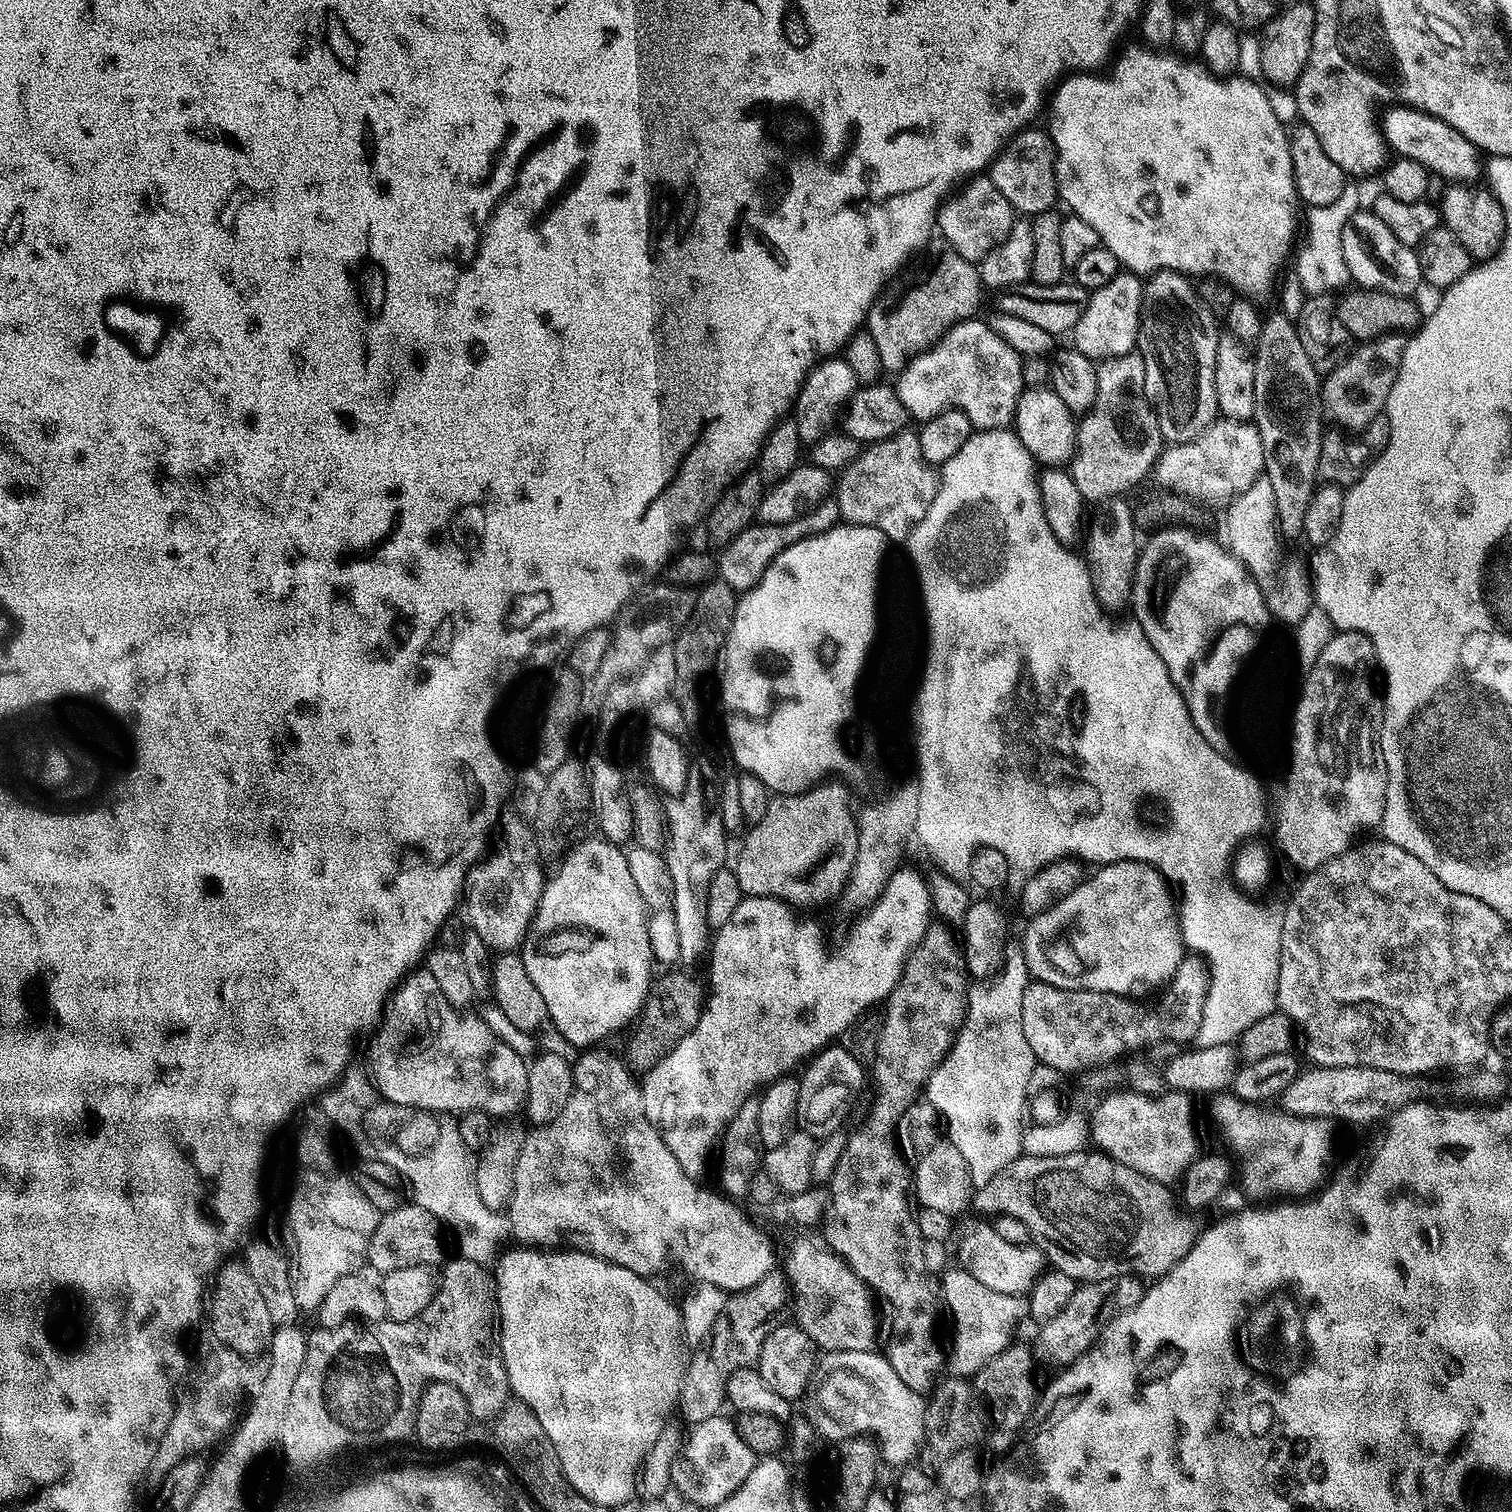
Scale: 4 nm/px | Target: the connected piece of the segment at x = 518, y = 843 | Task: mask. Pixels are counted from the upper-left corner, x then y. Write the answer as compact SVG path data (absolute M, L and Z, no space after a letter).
M505 811L498 832L499 828L500 841L496 849L469 867L464 875L462 893L462 908L468 911L467 927L476 930L482 942L496 954L516 952L524 943L524 935L536 917L546 879L546 871L540 865L542 853L536 841L535 827L529 821L527 824L518 813Z

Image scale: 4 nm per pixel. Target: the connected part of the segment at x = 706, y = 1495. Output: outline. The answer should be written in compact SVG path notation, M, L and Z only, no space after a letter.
M724 1414L706 1418L706 1422L695 1425L689 1432L692 1433L683 1441L680 1457L676 1459L672 1467L672 1488L680 1491L685 1496L683 1499L687 1503L696 1505L697 1509L712 1510L716 1505L726 1502L726 1498L730 1498L730 1494L737 1492L742 1484L750 1478L758 1457L755 1452L750 1450L750 1446L746 1446L746 1442L742 1442L735 1423L729 1417L727 1420Z

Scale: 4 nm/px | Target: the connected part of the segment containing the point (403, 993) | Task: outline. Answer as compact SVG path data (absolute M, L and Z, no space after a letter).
M420 966L408 972L404 979L393 988L392 994L388 997L384 1011L380 1013L380 1019L375 1025L372 1034L372 1041L368 1044L366 1069L375 1091L385 1100L394 1102L398 1106L406 1106L421 1112L434 1112L437 1114L445 1114L444 1112L456 1112L455 1114L485 1112L486 1115L493 1118L515 1117L517 1115L516 1111L519 1113L524 1107L526 1102L526 1082L528 1081L528 1064L526 1060L518 1055L512 1046L494 1034L494 1031L490 1030L489 1026L480 1019L479 1015L472 1013L471 1016L468 1010L461 1010L457 1005L449 1002L446 994L442 994L442 990L438 986L438 978L434 978L434 974L429 972L427 967Z

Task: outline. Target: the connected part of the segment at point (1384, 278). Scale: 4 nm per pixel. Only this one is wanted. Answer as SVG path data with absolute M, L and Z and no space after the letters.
M1359 210L1350 217L1349 221L1346 222L1345 229L1342 230L1341 242L1342 253L1346 266L1349 268L1349 274L1359 287L1373 288L1379 292L1394 294L1395 296L1411 297L1415 297L1417 295L1416 291L1422 288L1420 257L1417 249L1398 242L1398 238L1394 238L1393 232L1386 227L1386 222L1382 222L1382 218L1378 218L1375 212L1371 210Z

